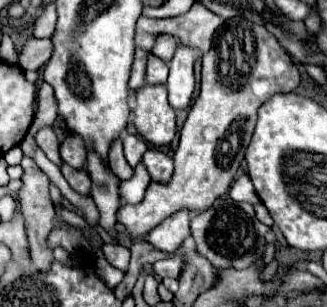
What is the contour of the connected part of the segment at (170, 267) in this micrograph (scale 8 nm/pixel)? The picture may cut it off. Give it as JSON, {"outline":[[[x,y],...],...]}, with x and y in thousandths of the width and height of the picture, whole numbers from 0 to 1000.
{"outline":[[[550,827],[514,834],[514,840],[465,860],[465,879],[483,906],[550,906],[550,893],[563,879],[563,840]]]}

